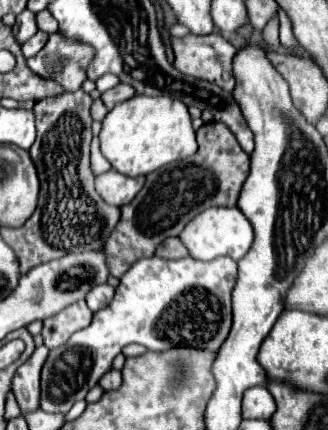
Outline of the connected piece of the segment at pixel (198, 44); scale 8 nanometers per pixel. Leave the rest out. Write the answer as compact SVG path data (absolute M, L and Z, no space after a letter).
M212 32L208 36L188 34L184 38L172 38L172 50L174 50L174 56L176 56L176 60L174 60L176 70L180 70L180 72L184 72L188 76L212 82L212 84L224 88L226 92L234 90L232 58L236 54L236 48L228 40L224 40L218 32Z

